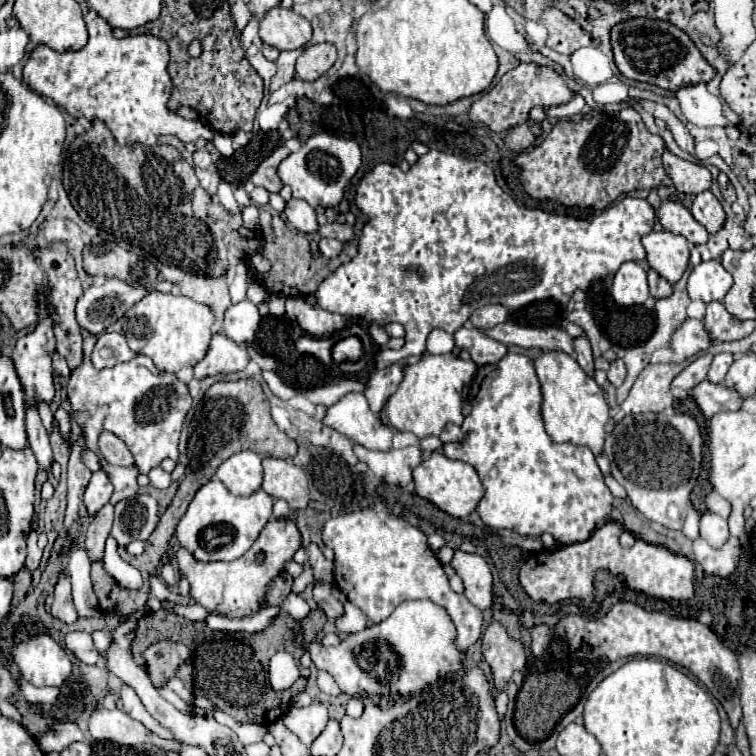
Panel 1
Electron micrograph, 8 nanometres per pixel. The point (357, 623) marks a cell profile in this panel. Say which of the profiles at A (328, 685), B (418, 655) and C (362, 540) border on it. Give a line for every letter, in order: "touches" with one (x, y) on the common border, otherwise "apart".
A: apart
B: touches (358, 631)
C: touches (361, 610)

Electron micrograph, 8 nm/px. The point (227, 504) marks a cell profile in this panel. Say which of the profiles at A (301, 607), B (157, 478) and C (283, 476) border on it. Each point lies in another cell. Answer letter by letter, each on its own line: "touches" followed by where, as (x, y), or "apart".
A: apart
B: apart
C: touches (268, 493)

